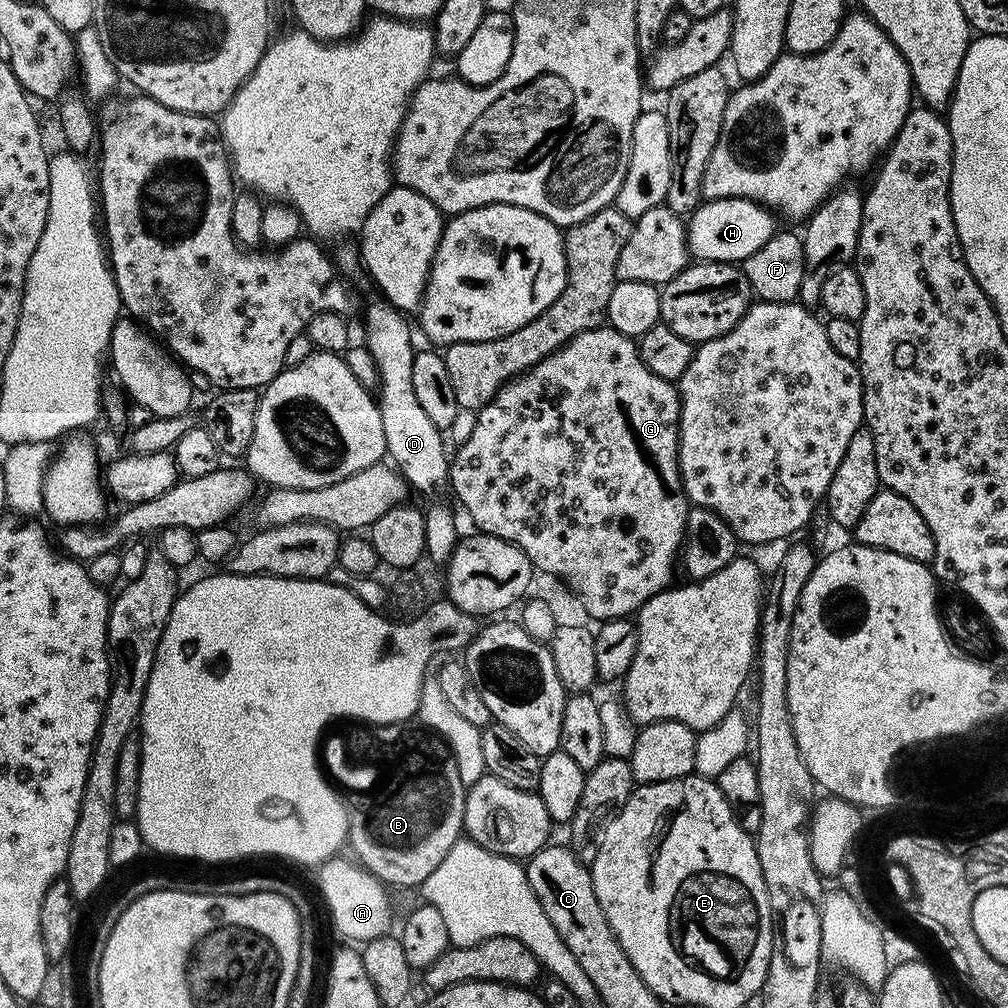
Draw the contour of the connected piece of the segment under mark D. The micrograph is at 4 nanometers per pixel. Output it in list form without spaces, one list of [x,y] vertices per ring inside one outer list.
[[[383,298],[375,299],[369,302],[368,309],[364,312],[364,340],[362,340],[362,344],[363,347],[367,348],[376,367],[378,407],[382,416],[382,434],[386,438],[384,451],[387,459],[391,461],[396,471],[404,477],[411,487],[413,484],[420,492],[436,492],[443,484],[445,487],[449,483],[450,456],[449,453],[444,453],[444,440],[440,437],[442,435],[441,429],[436,428],[434,422],[430,422],[430,418],[426,418],[426,412],[422,410],[422,406],[418,406],[418,398],[414,398],[412,332],[408,329],[407,322],[404,321],[407,320],[405,313]]]

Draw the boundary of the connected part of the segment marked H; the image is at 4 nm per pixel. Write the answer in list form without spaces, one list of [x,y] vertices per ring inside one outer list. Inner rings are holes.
[[[710,200],[701,203],[696,211],[687,217],[688,251],[697,261],[718,264],[736,264],[750,254],[762,250],[766,242],[776,235],[777,217],[763,204],[754,200]]]

